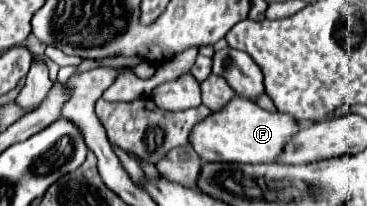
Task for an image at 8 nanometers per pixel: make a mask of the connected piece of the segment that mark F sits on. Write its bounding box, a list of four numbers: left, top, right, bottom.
[190,98,300,164]

